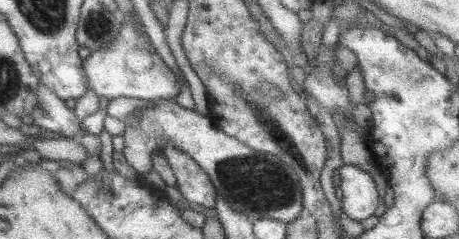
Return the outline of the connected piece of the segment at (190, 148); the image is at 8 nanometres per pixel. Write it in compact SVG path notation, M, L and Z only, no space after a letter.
M160 98L154 100L152 106L140 108L137 113L137 120L131 126L126 125L123 138L125 139L125 148L122 152L129 165L134 167L139 176L153 169L151 159L154 151L159 149L163 143L167 143L167 145L171 145L192 157L210 176L217 193L225 197L226 203L234 211L244 214L252 221L260 218L272 218L291 222L304 213L303 188L296 170L280 159L279 156L256 151L235 137L229 136L227 132L216 127L209 116L193 109L184 108L177 104L174 99Z

